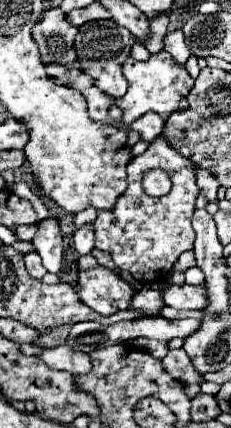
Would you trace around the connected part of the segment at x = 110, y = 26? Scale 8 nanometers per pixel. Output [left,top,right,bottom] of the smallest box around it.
[75,20,137,98]

